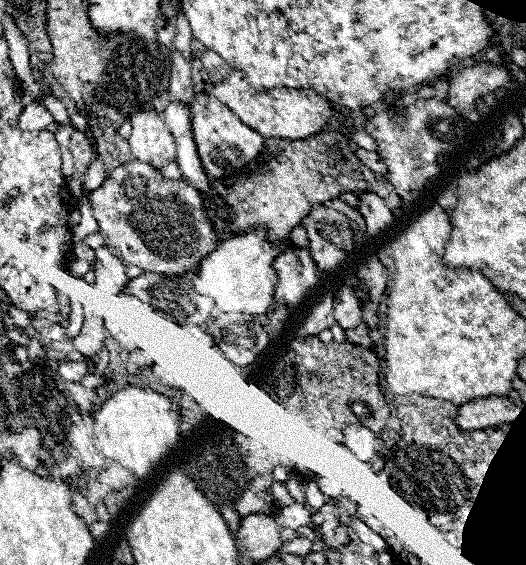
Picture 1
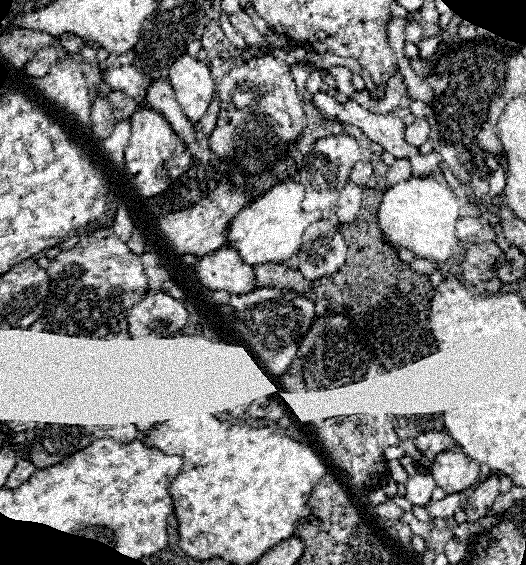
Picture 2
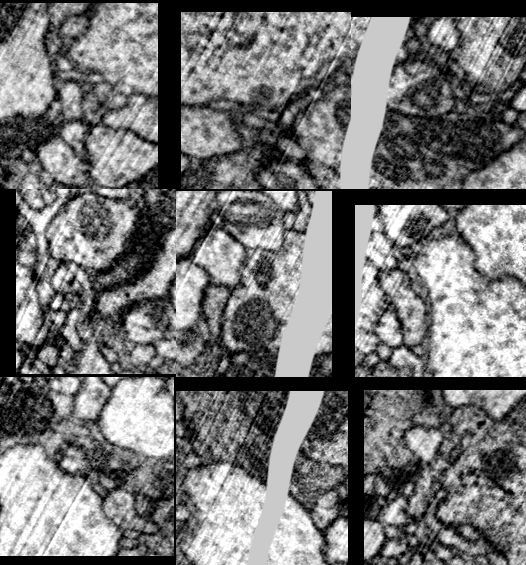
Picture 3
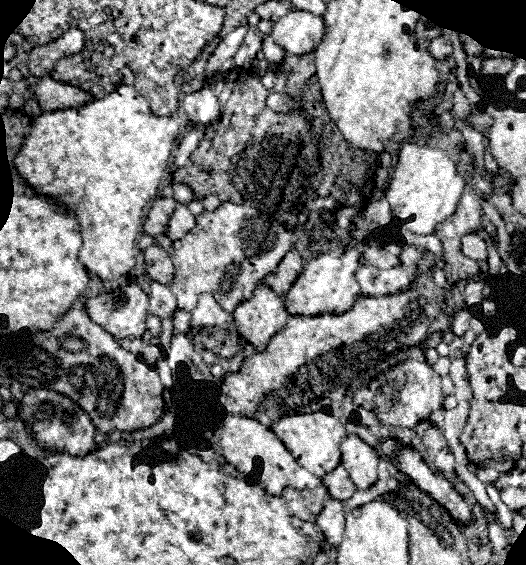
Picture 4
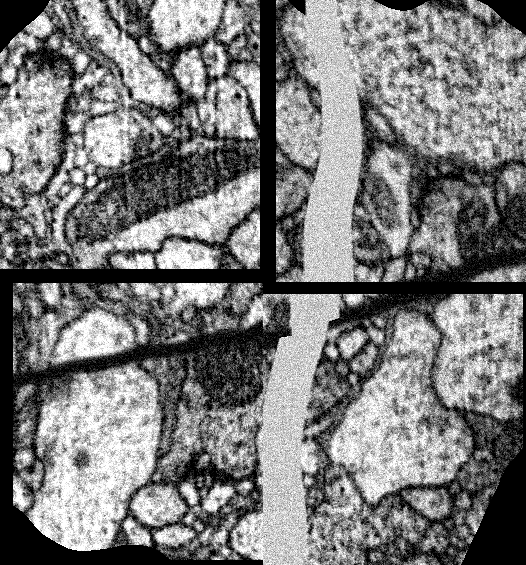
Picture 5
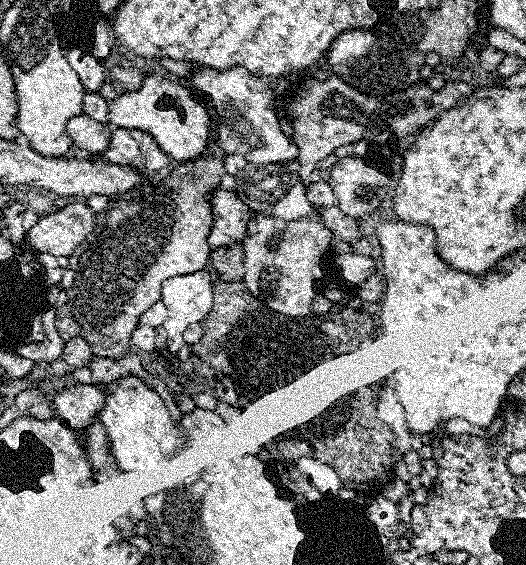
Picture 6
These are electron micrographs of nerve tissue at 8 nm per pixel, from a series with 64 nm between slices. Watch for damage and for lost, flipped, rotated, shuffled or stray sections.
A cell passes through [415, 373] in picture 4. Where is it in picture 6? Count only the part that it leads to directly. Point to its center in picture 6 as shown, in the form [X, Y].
[60, 233]

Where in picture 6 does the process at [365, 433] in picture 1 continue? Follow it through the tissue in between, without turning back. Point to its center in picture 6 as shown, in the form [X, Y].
[389, 409]

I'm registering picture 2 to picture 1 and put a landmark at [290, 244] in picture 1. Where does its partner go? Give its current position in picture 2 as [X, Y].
[206, 260]

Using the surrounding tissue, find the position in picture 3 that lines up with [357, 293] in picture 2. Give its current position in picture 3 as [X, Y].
[229, 401]

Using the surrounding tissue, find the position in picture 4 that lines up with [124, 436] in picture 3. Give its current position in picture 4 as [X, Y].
[443, 181]

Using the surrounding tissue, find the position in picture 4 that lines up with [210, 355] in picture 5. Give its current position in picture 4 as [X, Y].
[298, 176]

